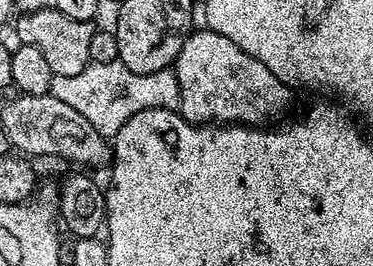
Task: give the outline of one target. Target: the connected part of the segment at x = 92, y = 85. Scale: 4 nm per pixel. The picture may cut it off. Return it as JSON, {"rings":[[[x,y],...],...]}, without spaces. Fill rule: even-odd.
{"rings":[[[122,62],[91,63],[80,71],[80,75],[60,75],[51,79],[49,96],[60,99],[60,103],[80,111],[96,131],[107,139],[113,139],[140,111],[149,109],[174,109],[178,104],[178,80],[173,68],[152,71],[148,75],[140,75],[136,71],[128,71]]]}

